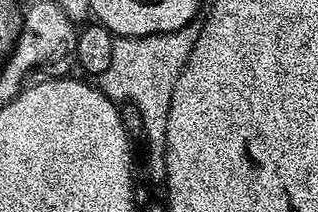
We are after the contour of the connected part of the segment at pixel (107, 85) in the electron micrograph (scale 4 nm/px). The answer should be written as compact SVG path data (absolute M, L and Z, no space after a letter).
M194 22L171 33L129 37L125 40L127 51L116 50L113 61L109 61L109 69L105 69L103 74L95 77L99 91L116 101L128 99L133 105L131 107L143 119L145 144L147 143L148 149L151 150L147 155L147 175L155 183L162 184L167 177L169 101L173 101L173 89L177 85L177 77L181 77L189 61L189 53L193 53L199 28L200 24Z

